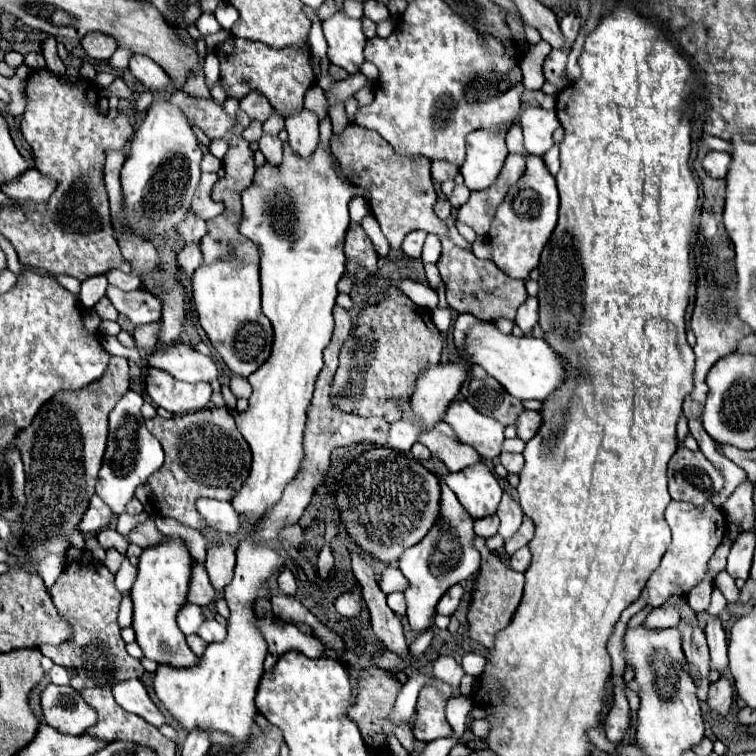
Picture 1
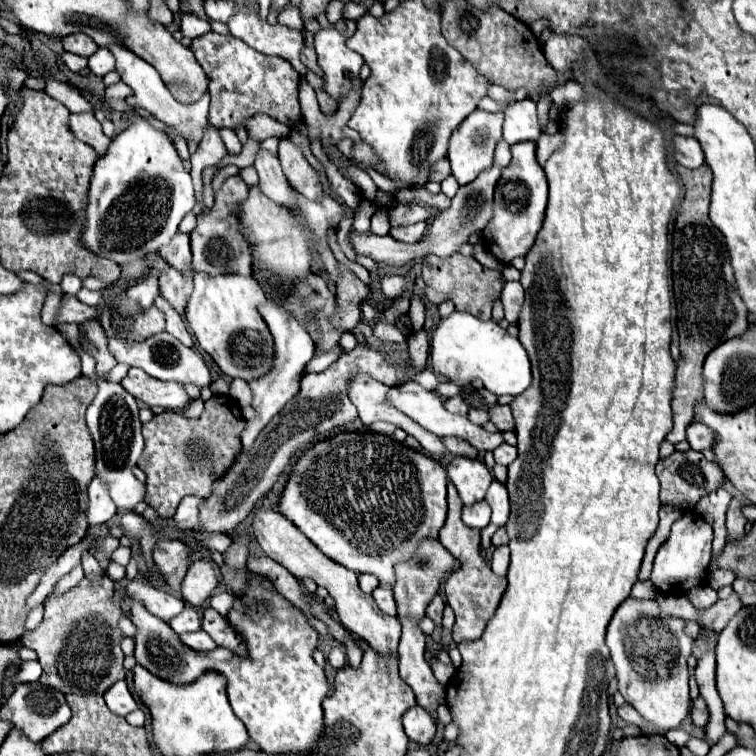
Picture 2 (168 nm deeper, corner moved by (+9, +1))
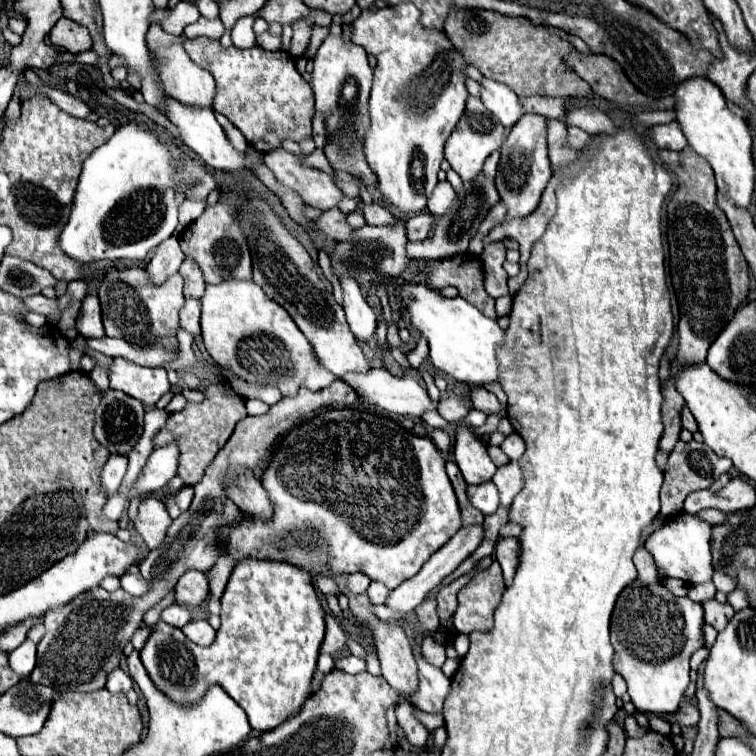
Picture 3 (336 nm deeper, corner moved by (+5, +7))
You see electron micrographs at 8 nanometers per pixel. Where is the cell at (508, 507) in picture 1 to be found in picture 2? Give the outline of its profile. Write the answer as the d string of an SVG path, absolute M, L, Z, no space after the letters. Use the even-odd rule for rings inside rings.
M494 480L486 492L486 502L492 508L492 524L504 526L510 514L510 502L508 502L508 490L502 482Z

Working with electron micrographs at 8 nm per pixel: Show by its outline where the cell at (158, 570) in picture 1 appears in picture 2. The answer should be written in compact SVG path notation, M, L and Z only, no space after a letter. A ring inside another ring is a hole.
M250 574L248 590L234 594L234 604L224 618L244 638L248 650L246 658L240 658L224 646L216 646L208 652L186 648L166 622L132 600L132 622L138 628L134 636L134 658L148 672L170 684L192 684L200 674L210 670L224 674L228 684L226 694L234 714L244 722L250 738L264 752L310 752L324 728L320 704L330 690L324 670L312 658L318 646L318 632L310 626L308 618L260 574Z

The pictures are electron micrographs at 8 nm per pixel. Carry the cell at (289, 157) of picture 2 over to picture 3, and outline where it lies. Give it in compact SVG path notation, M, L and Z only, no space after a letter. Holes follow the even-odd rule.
M284 152L282 154L266 154L264 164L274 172L274 176L296 190L308 206L330 210L338 206L342 192L334 184L334 178L322 170L308 168L304 160L296 154Z

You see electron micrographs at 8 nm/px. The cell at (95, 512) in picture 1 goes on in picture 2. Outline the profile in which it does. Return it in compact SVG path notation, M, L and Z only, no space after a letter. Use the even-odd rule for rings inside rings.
M94 478L88 486L88 522L90 524L104 524L116 514L116 504L110 500L106 484L102 480Z

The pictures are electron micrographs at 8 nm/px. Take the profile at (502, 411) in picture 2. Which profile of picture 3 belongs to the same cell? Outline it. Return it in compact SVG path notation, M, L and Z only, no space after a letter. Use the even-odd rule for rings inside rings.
M478 386L478 388L472 388L470 392L470 398L474 402L474 408L476 410L484 410L486 414L498 414L502 412L506 406L498 402L498 398L494 394L490 394L486 388Z

